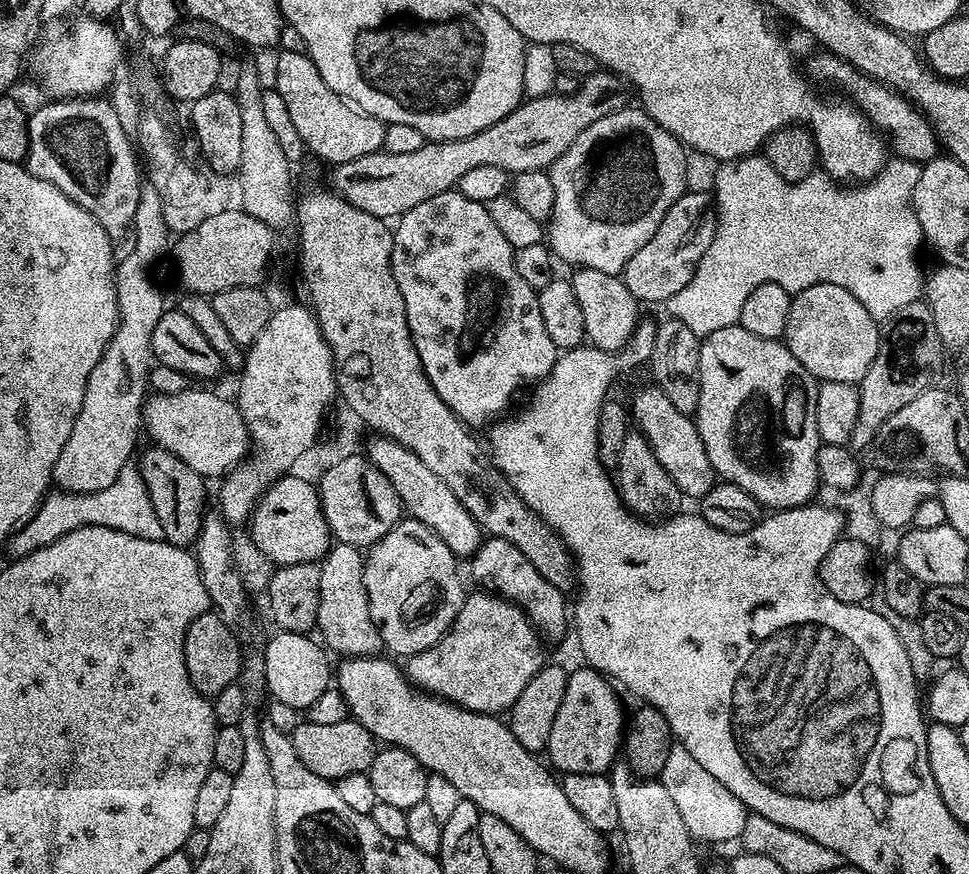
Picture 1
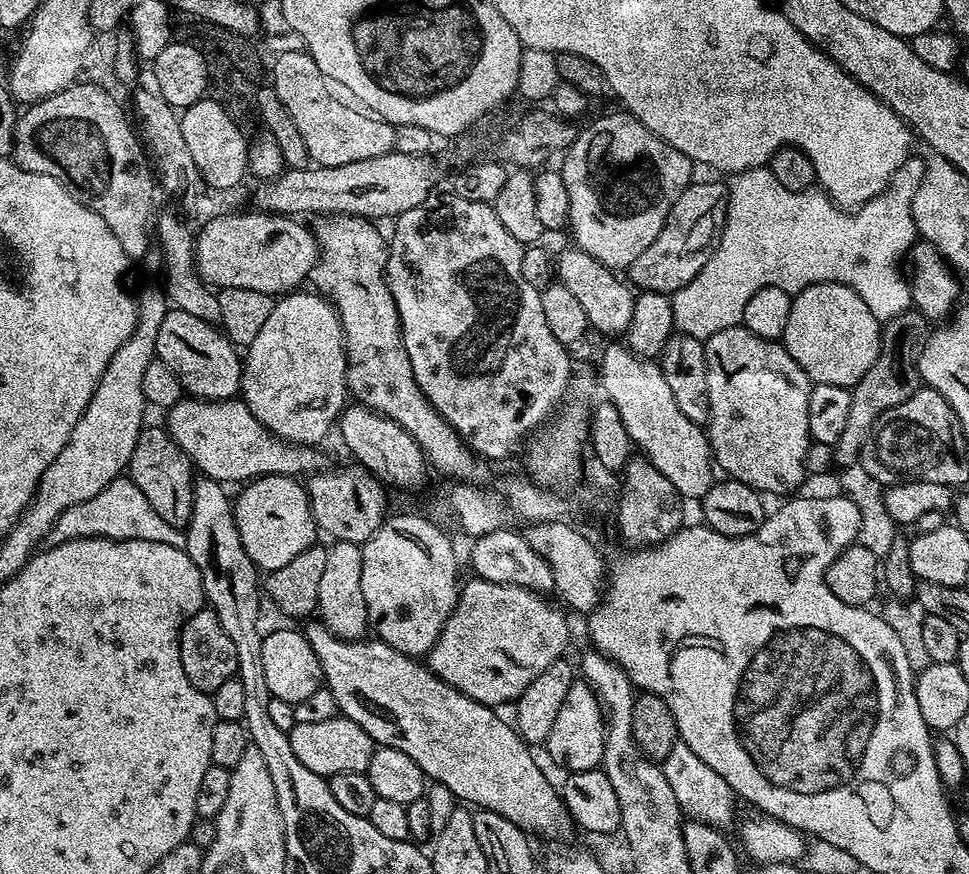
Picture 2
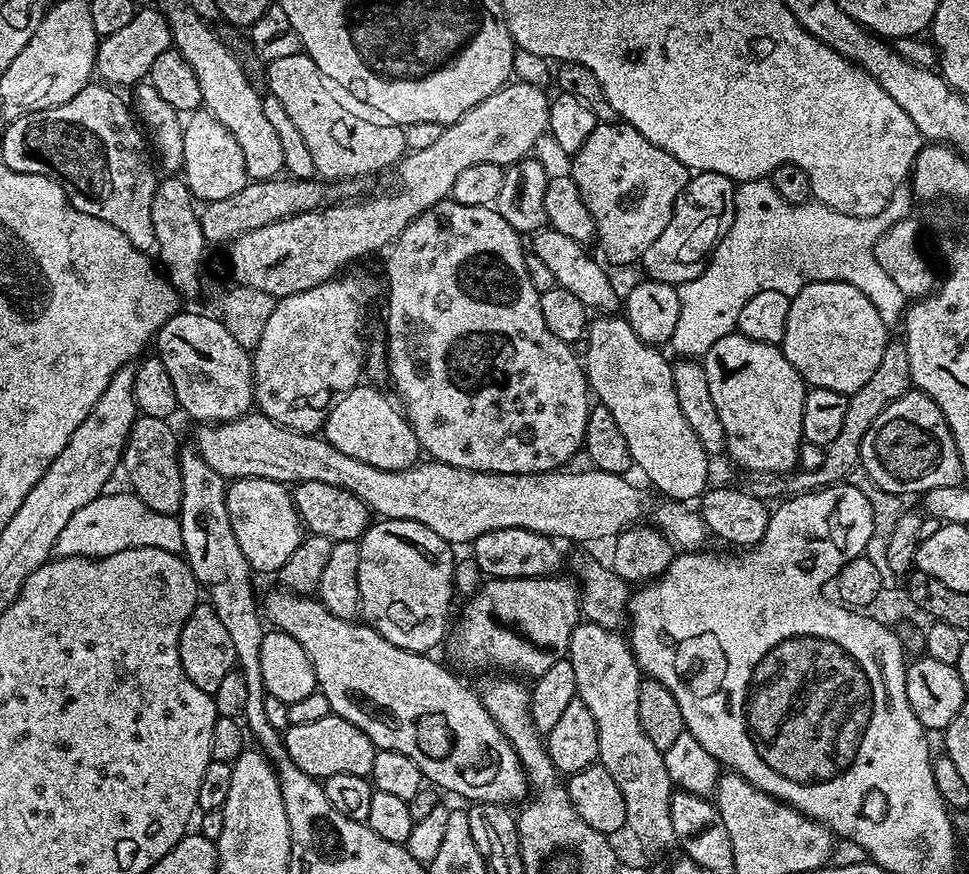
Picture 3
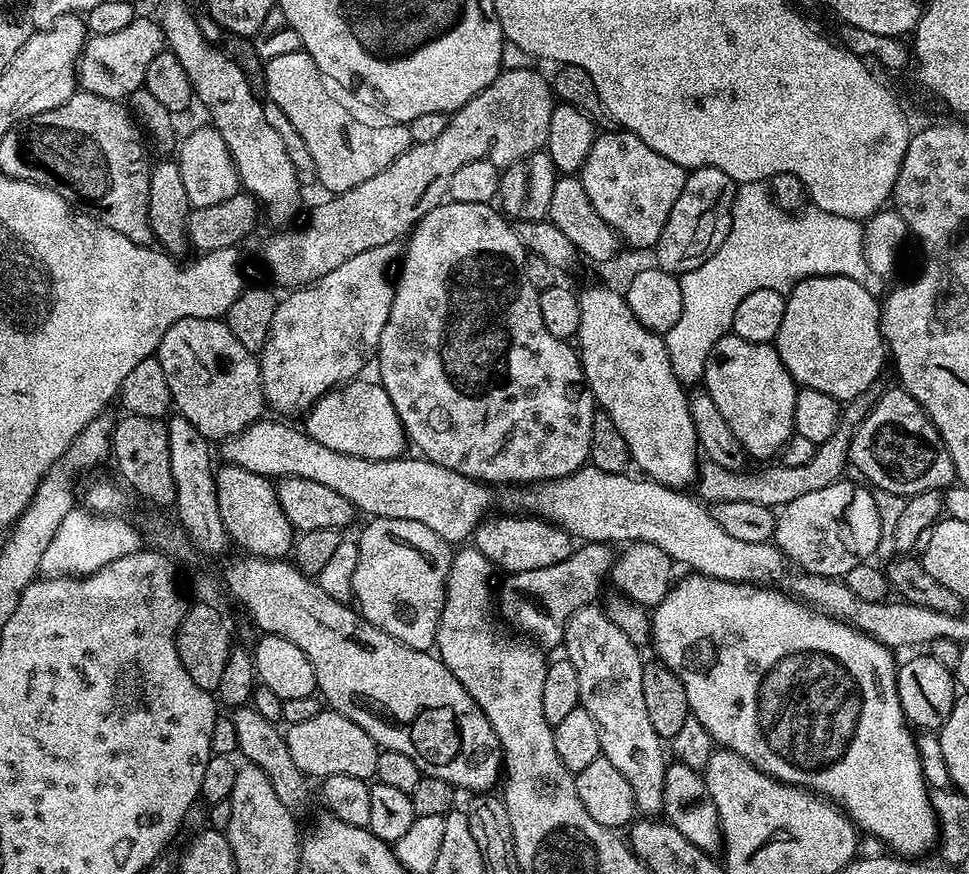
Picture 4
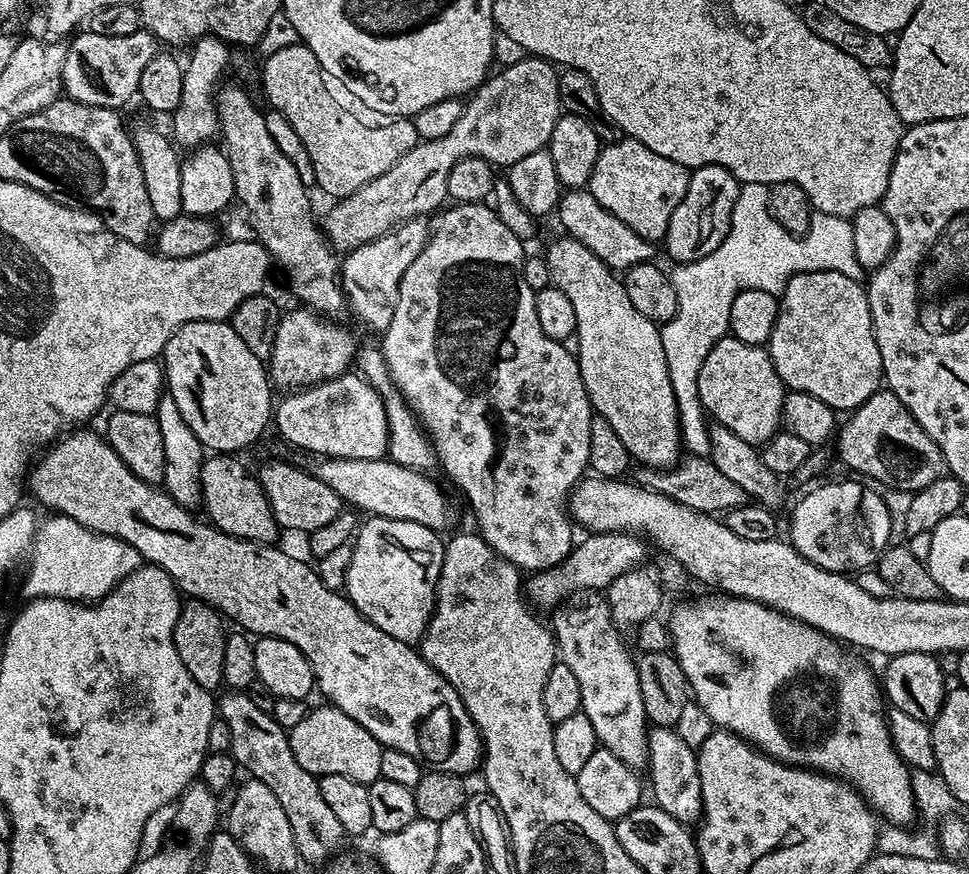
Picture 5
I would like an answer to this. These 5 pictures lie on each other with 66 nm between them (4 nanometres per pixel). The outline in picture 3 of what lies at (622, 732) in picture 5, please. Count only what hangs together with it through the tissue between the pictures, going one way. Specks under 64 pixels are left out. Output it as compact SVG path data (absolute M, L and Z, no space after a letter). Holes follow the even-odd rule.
M581 622L570 634L570 646L567 659L574 666L574 682L576 694L594 714L594 722L598 726L598 760L606 770L610 770L610 778L622 790L622 798L626 798L626 828L633 832L648 848L668 848L676 844L674 825L670 823L670 798L674 785L670 774L666 770L664 754L646 738L642 730L642 721L638 718L638 690L642 673L636 664L632 649L623 635L611 628L603 628L597 624Z

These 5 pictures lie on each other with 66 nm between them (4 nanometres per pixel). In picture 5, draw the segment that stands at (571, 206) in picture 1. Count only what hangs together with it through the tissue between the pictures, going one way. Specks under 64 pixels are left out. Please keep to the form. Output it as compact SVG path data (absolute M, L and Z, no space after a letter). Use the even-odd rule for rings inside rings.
M617 138L601 147L586 187L614 218L622 218L634 234L644 240L660 242L670 226L670 214L678 210L682 194L686 194L689 175L689 169L678 162L670 162L670 158L662 154L654 154L650 146L642 146L637 140Z

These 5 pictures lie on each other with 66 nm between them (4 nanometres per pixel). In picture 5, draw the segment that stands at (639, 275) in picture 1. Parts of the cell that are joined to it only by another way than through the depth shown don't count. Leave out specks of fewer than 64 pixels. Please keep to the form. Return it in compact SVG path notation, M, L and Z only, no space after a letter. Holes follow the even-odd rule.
M707 164L701 168L691 169L686 194L682 194L682 202L678 202L678 210L670 214L670 226L662 241L662 248L676 264L698 262L698 258L706 258L706 254L714 254L718 246L722 246L722 238L730 230L730 218L734 210L734 202L740 193L740 181L722 166Z

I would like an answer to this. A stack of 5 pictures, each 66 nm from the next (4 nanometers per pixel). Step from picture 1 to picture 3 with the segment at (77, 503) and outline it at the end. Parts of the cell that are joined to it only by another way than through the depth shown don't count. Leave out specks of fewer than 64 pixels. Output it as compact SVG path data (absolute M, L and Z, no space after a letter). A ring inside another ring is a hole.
M109 491L94 502L86 502L82 510L74 510L70 522L66 522L62 534L58 534L55 555L109 556L131 548L159 548L165 543L164 536L179 537L180 522L176 516L158 514L158 510L150 510L146 502L136 497L135 492L123 491Z

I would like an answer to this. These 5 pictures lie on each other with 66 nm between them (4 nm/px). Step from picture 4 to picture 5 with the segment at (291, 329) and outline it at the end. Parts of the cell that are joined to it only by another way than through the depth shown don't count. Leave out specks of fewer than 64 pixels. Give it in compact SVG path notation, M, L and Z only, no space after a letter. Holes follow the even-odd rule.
M424 218L407 220L393 232L387 232L374 242L366 242L352 249L343 257L340 265L340 282L344 289L347 307L364 324L369 324L376 334L390 326L394 310L398 307L398 290L402 286L402 274L426 246L430 235L429 221ZM296 306L293 312L285 311L280 317L274 350L266 361L266 367L271 383L277 389L303 390L345 375L353 367L357 355L358 343L340 322L333 322L307 306Z

